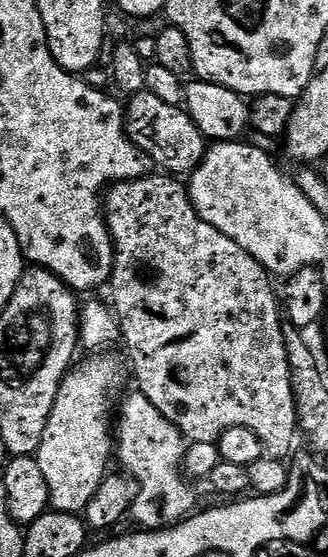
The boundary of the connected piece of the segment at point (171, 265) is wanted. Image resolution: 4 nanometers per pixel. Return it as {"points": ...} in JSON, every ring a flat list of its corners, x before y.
{"points":[[150,174,139,180,122,180,112,185,103,200,103,211,109,225,109,232,113,235,113,300,111,308,117,317,121,330,121,340,129,347,129,356,133,359,133,372,137,375,136,387,149,399,151,406,159,410,181,431,186,441,193,444,211,444,220,441,221,436,228,428,247,426,247,430,255,430,263,442,266,453,270,457,285,458,293,439,298,439,299,425,297,423,297,403,293,397,293,383,287,362,285,349,286,329,283,325,283,312,279,307,279,296,269,285,270,273,255,259,243,246,231,242,227,234,215,230,195,210,193,199,189,197,188,187,180,179,169,174]]}

